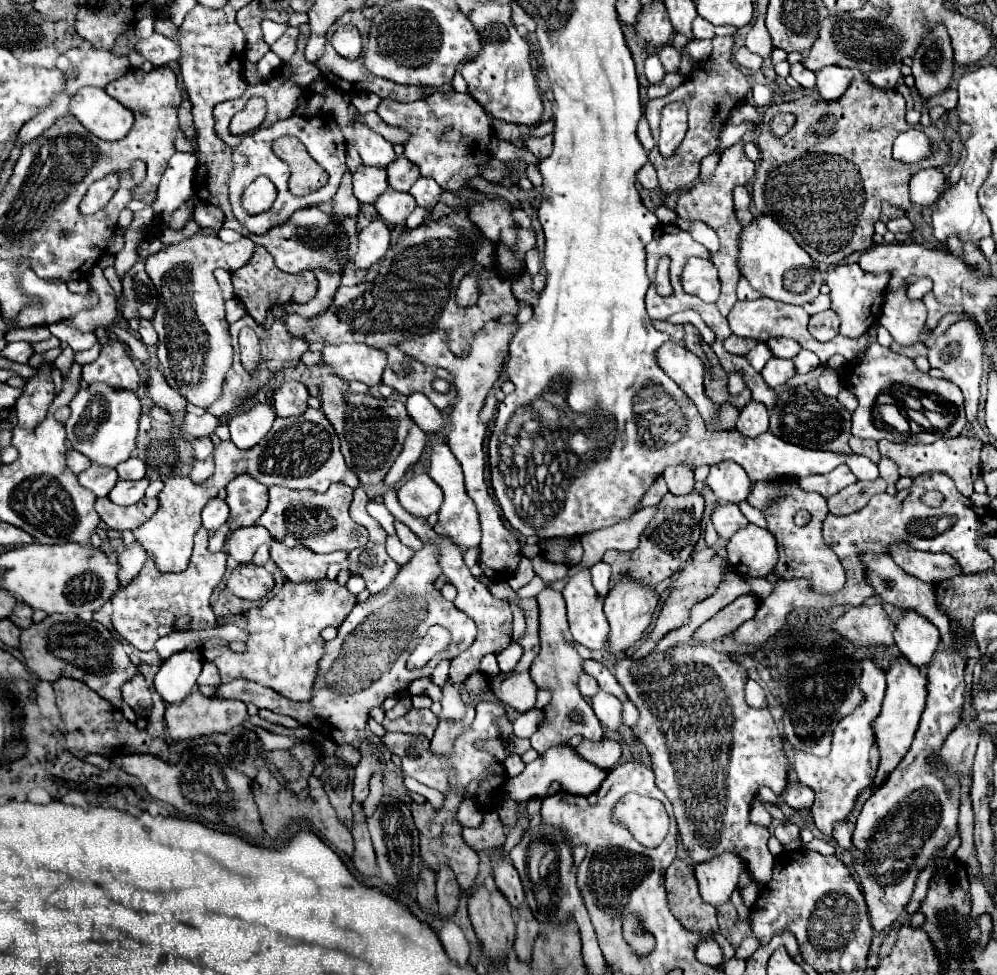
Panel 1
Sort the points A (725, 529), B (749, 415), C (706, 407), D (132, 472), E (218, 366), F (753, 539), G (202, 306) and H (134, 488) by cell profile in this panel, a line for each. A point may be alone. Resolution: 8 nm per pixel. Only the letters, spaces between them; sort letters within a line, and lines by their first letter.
A
B
C
D
E G
F
H

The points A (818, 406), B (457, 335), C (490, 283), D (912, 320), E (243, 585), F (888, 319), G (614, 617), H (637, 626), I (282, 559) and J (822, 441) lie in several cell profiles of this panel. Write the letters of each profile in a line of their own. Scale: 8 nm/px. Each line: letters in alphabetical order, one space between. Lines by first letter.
A J
B C
D F
E
G H
I

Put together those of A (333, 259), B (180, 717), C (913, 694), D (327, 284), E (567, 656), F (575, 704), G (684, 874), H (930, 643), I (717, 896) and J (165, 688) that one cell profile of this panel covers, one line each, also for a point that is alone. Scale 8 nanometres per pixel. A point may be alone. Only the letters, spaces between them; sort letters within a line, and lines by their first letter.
A
B
C
D
E F
G
H
I
J

